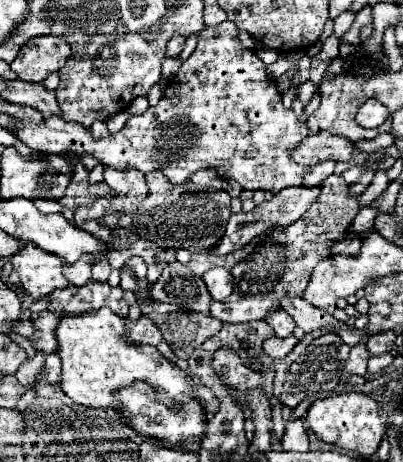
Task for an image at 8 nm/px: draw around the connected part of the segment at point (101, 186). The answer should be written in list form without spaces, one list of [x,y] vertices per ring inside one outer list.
[[[77,161],[71,183],[69,183],[63,199],[59,199],[59,203],[63,207],[77,209],[77,207],[83,207],[83,205],[91,205],[101,197],[113,201],[115,193],[111,191],[111,187],[105,181],[89,183],[89,169],[85,169],[85,165],[81,161]]]

